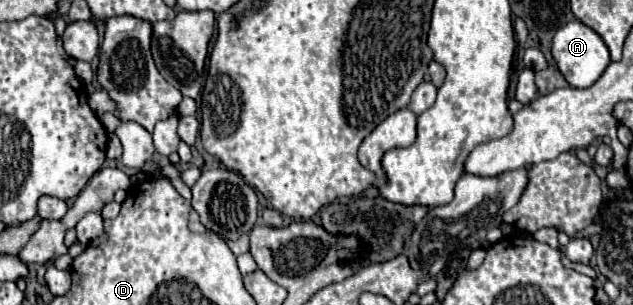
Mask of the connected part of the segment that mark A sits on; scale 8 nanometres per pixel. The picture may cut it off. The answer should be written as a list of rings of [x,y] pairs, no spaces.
[[[576,19],[556,31],[554,45],[552,45],[552,57],[554,57],[560,73],[566,77],[566,81],[572,87],[590,87],[610,63],[610,53],[608,53],[608,47],[604,45],[604,41],[590,27],[586,27],[584,23],[576,21]]]

